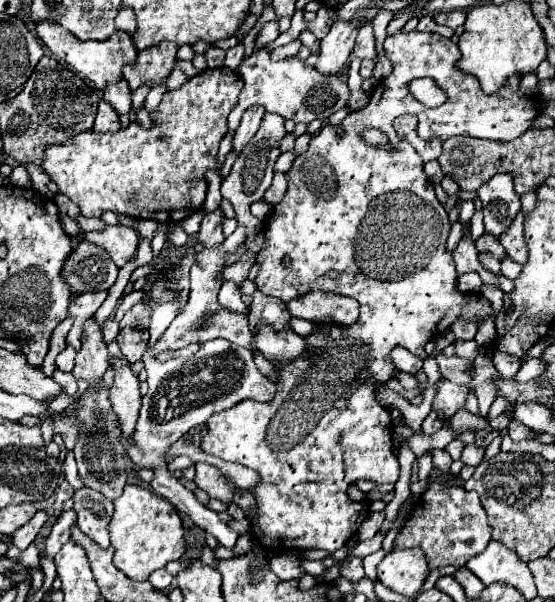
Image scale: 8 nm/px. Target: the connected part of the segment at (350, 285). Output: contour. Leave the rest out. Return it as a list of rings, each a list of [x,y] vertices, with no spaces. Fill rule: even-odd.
[[[399,30],[393,36],[387,36],[383,46],[393,64],[393,72],[377,84],[365,108],[351,112],[339,126],[323,126],[313,134],[307,152],[295,156],[291,170],[285,172],[289,188],[283,200],[273,206],[273,214],[263,232],[265,244],[257,254],[261,272],[255,282],[263,294],[289,302],[309,290],[337,292],[351,296],[361,304],[359,320],[349,328],[321,326],[319,334],[307,338],[307,354],[303,358],[289,364],[277,364],[281,380],[271,402],[257,404],[247,400],[225,410],[225,414],[211,416],[207,422],[209,434],[201,442],[203,452],[259,472],[261,482],[253,490],[257,498],[257,516],[251,516],[253,534],[263,548],[273,552],[315,548],[333,554],[359,530],[369,513],[366,501],[355,502],[347,498],[349,484],[355,480],[371,480],[378,485],[397,482],[399,462],[391,444],[391,416],[373,398],[375,380],[387,382],[391,370],[395,370],[395,364],[389,358],[391,348],[403,346],[415,356],[427,358],[425,344],[432,334],[450,329],[459,318],[483,324],[485,318],[493,314],[493,306],[483,294],[461,294],[457,290],[455,262],[445,246],[451,232],[449,216],[435,196],[433,182],[429,182],[423,172],[423,160],[407,140],[399,140],[393,120],[401,114],[414,112],[418,119],[417,134],[423,140],[437,137],[443,141],[452,136],[467,135],[507,142],[521,136],[539,114],[537,102],[519,92],[519,78],[511,78],[507,90],[499,90],[499,94],[483,94],[479,80],[457,68],[457,58],[461,58],[459,46],[439,34]],[[421,76],[433,78],[447,92],[449,100],[443,106],[425,108],[411,96],[407,82]],[[369,128],[381,130],[389,140],[389,148],[367,144],[361,134]],[[283,256],[291,258],[291,268],[281,266]],[[355,342],[359,342],[361,348],[355,348]]]

